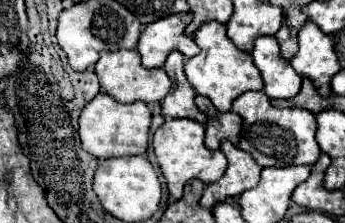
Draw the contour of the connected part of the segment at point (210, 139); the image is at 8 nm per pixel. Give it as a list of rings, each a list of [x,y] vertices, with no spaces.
[[[197,95],[197,107],[207,115],[207,133],[205,133],[205,145],[207,149],[219,149],[223,139],[229,139],[233,145],[239,141],[241,133],[241,117],[227,111],[221,113],[217,111],[207,99]]]

